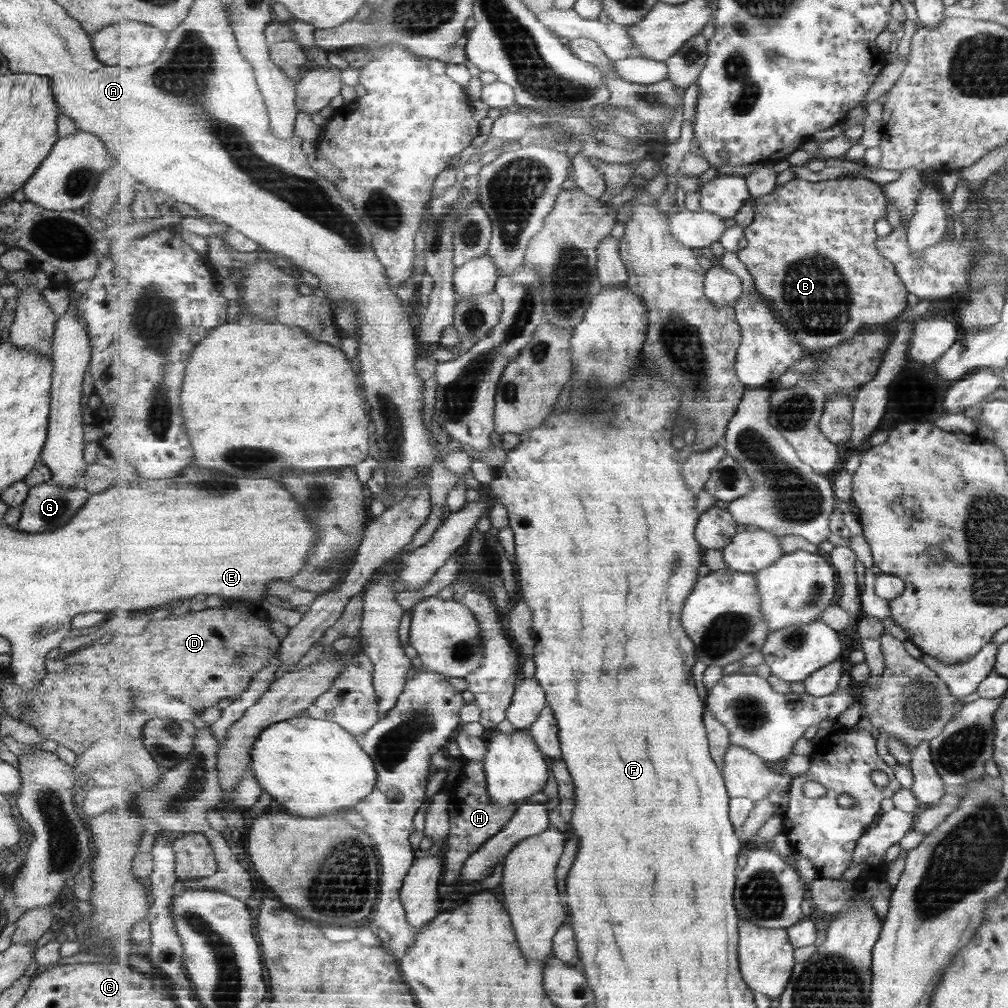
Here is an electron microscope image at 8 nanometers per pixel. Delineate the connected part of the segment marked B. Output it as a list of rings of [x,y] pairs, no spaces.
[[[793,177],[771,194],[754,197],[754,221],[745,229],[748,245],[738,252],[739,258],[752,274],[756,290],[806,349],[815,352],[838,346],[865,326],[891,323],[909,307],[906,284],[878,249],[876,222],[887,216],[882,187],[865,178],[809,182]]]

